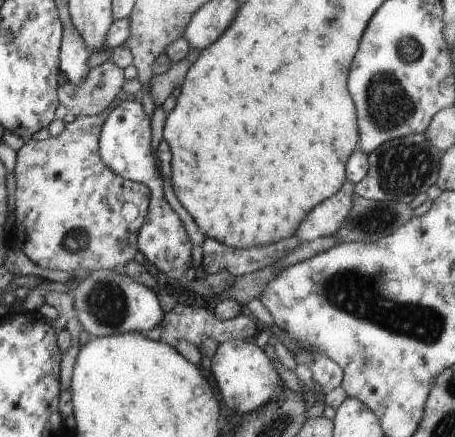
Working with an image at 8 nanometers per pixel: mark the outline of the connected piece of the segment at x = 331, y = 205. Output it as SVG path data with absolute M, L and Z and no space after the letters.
M346 180L334 195L312 207L298 223L292 236L298 237L300 241L312 241L338 231L340 223L344 221L344 217L352 207L352 197L355 196L352 187L354 183Z

